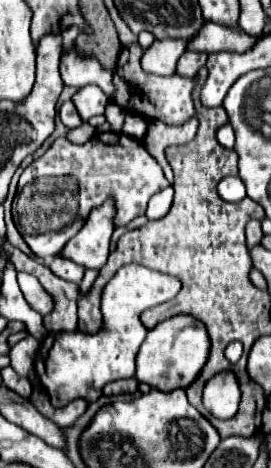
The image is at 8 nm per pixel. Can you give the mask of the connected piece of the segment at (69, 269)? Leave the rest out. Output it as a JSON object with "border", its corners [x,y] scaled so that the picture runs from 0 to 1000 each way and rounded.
{"border":[[[203,545],[203,549],[196,549],[196,558],[181,562],[181,575],[188,575],[210,592],[225,592],[225,596],[240,596],[240,600],[269,600],[269,605],[292,605],[292,600],[306,596],[306,583],[314,583],[314,571],[269,562],[262,553],[240,553],[240,549],[225,549],[225,545]]]}

